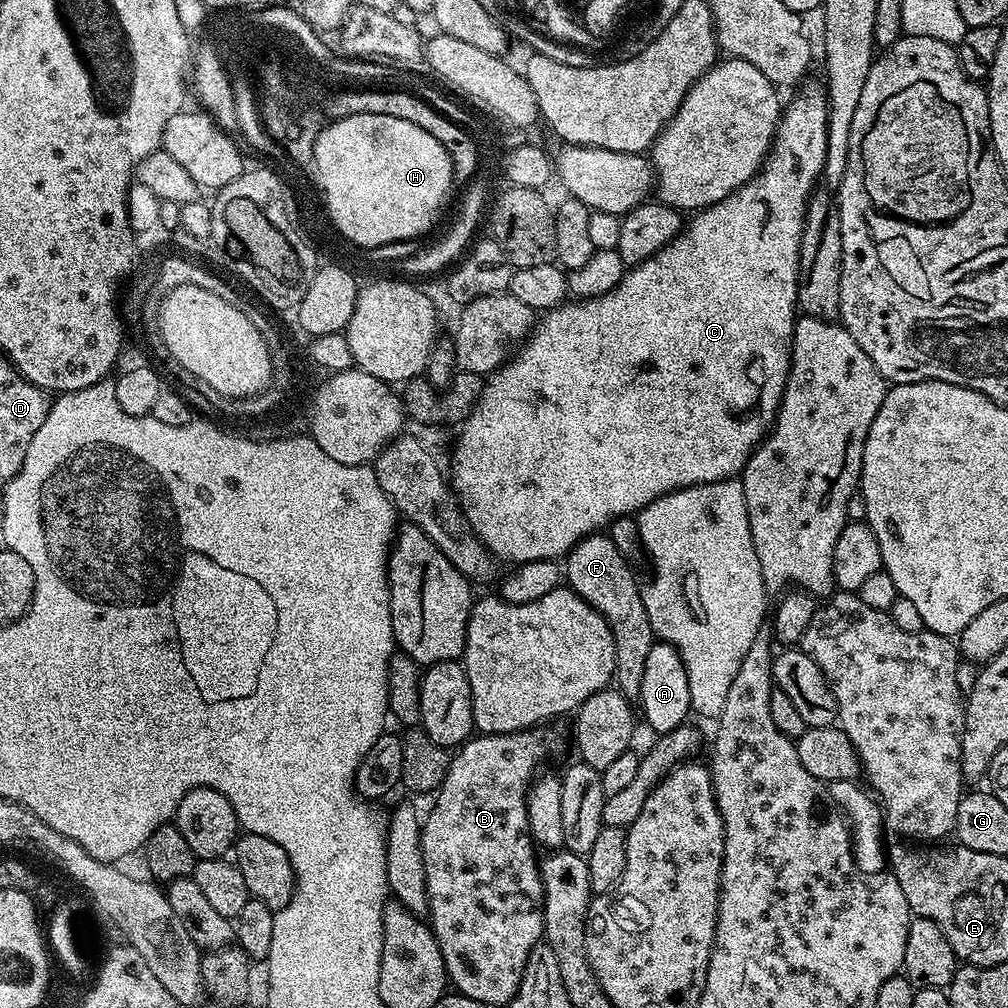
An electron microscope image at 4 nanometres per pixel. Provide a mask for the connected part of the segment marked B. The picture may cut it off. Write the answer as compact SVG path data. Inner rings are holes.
M521 730L519 732L493 732L491 734L476 734L471 738L464 741L463 744L459 745L458 751L451 757L448 773L446 778L440 784L438 791L435 793L434 799L436 799L436 805L428 812L428 817L423 817L421 826L420 826L420 853L422 854L422 862L424 863L424 889L428 895L428 902L426 905L426 916L430 921L430 927L433 934L436 936L436 941L440 944L440 953L444 959L444 971L448 974L448 979L450 981L451 987L459 995L465 996L466 998L474 998L478 1002L482 1002L486 1006L492 1006L492 1004L500 1004L500 1006L507 1006L509 1002L512 1001L513 996L515 996L517 990L520 988L520 983L522 982L522 974L524 973L524 967L526 962L530 958L530 954L536 948L537 944L541 943L542 937L544 936L544 888L543 888L543 878L540 876L540 866L538 863L538 853L537 845L534 843L532 838L532 833L528 830L528 806L526 803L526 797L528 794L528 789L537 775L540 763L548 756L548 740L543 736L542 733L536 732L540 730Z

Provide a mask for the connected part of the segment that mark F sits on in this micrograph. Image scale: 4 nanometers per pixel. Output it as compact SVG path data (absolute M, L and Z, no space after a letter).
M598 531L590 536L583 536L572 547L571 552L566 557L568 565L566 563L563 565L562 572L566 577L567 587L571 588L573 592L577 592L594 610L598 610L602 614L602 618L606 618L606 622L612 631L614 650L616 651L615 687L629 702L636 702L640 699L642 673L646 670L646 658L650 655L654 637L650 618L646 614L642 584L636 581L636 576L632 573L632 568L628 565L628 562L630 562L629 557L616 547L610 536L603 531Z

